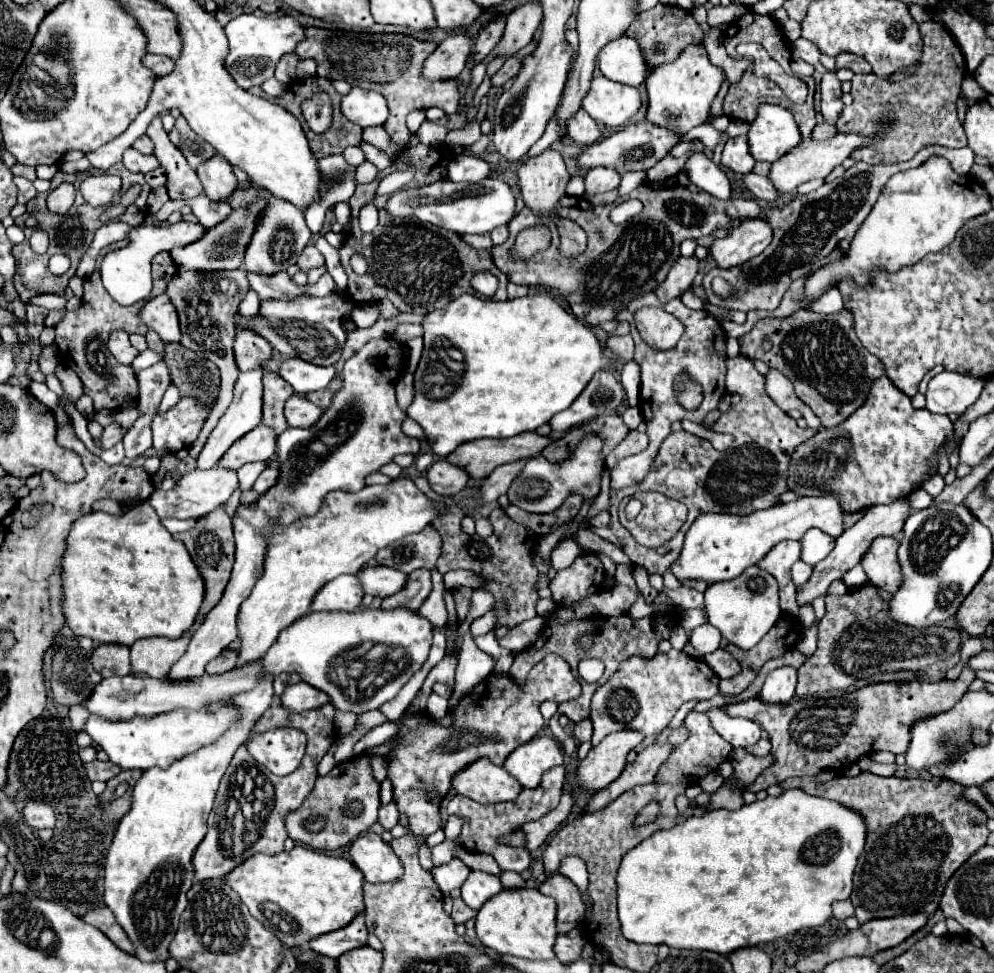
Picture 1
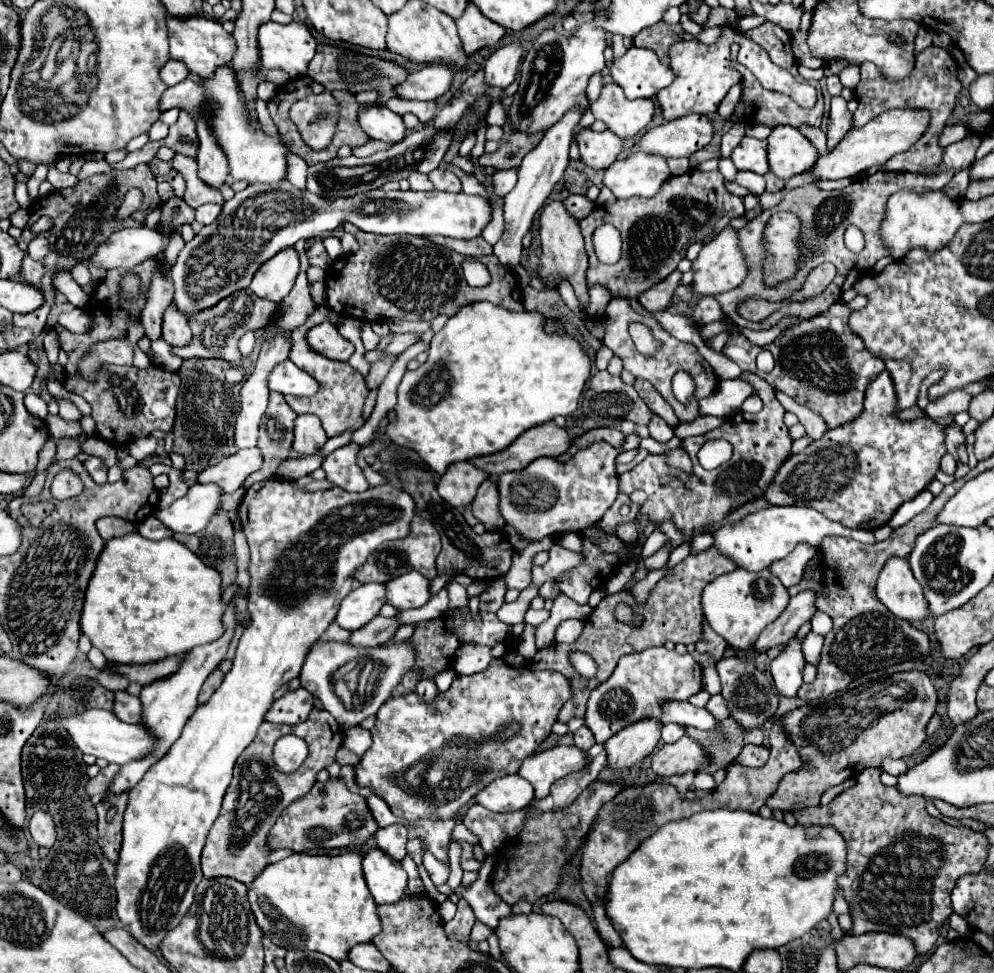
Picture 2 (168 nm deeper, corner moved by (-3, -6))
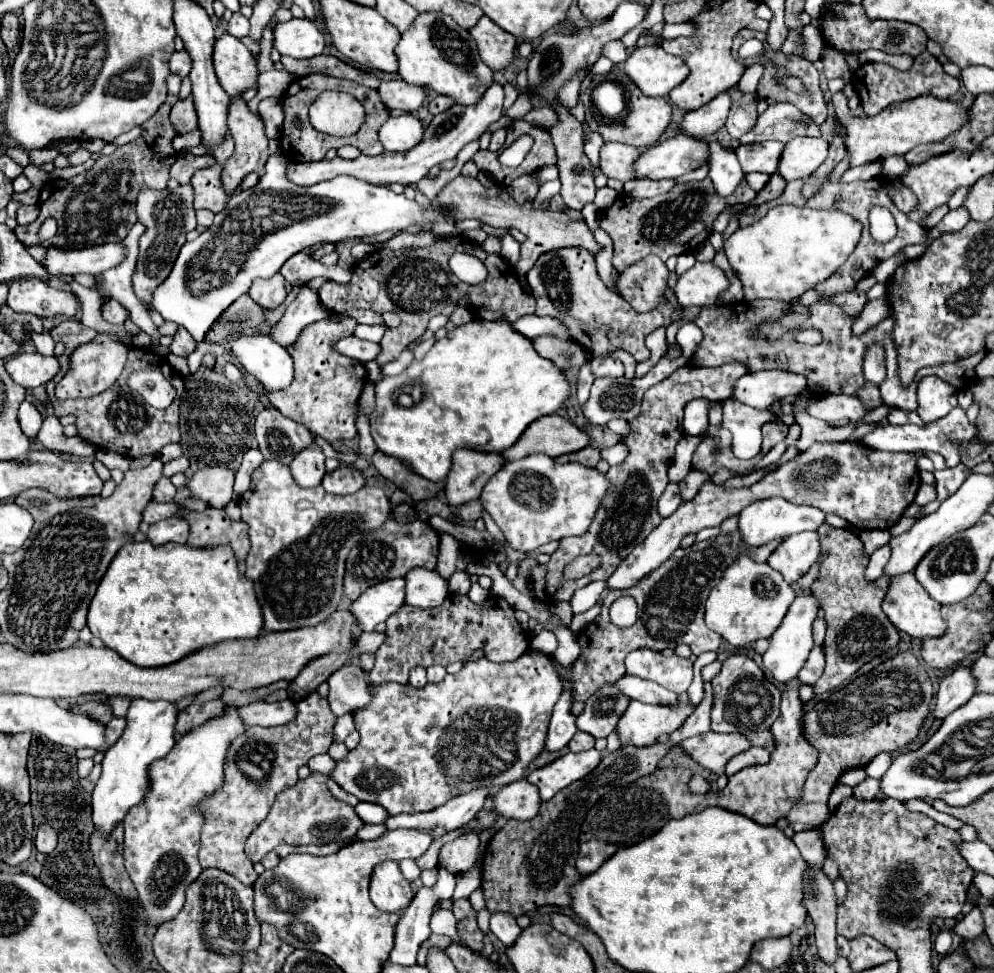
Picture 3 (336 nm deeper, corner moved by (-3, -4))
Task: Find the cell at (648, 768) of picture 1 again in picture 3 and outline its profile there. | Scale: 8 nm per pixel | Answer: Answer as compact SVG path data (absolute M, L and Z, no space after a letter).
M704 733L704 735L696 735L690 737L686 741L682 741L678 745L680 749L684 749L684 753L694 759L698 765L702 765L704 769L722 775L726 763L746 751L750 747L750 743L740 735L740 733Z

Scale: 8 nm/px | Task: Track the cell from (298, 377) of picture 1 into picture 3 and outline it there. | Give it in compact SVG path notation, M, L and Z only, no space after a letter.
M268 335L232 339L230 349L242 369L254 375L266 391L280 391L292 383L294 365L290 353Z

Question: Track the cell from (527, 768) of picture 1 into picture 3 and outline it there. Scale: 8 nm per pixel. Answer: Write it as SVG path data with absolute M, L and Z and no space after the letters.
M596 749L584 751L584 753L568 751L566 755L558 757L556 761L530 771L526 779L538 787L540 799L548 801L562 787L570 785L572 781L578 781L580 777L586 777L600 763L600 757L602 757L600 751L596 751Z

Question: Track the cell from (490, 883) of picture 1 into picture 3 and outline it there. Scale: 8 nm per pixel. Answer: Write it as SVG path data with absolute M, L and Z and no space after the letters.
M496 911L496 913L490 913L490 931L508 947L512 945L512 941L516 941L522 929L518 927L516 919L510 917L510 913Z

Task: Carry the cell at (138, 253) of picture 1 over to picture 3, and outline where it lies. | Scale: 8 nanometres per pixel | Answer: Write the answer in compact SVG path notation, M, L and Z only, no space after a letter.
M122 241L70 251L48 247L44 267L48 269L50 275L76 275L76 273L100 275L102 271L120 265L124 259L126 247Z

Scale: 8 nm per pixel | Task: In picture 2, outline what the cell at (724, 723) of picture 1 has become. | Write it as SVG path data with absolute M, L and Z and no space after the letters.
M664 701L662 703L662 723L680 723L696 729L714 729L718 725L706 709L698 709L688 701Z

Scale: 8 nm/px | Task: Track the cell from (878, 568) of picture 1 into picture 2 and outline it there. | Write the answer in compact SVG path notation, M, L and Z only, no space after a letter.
M888 559L876 583L876 595L898 619L924 623L930 617L928 601L906 559Z

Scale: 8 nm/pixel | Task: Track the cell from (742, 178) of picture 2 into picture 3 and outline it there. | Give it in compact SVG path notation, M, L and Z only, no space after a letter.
M710 143L712 157L710 157L710 173L708 177L714 181L716 193L720 197L728 197L734 193L734 189L744 179L744 171L740 169L740 163L734 153L728 153L720 143Z

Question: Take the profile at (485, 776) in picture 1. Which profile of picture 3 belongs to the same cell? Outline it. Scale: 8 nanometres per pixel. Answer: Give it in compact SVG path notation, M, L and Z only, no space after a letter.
M526 779L514 781L504 785L494 797L494 809L500 813L498 825L502 825L508 819L530 819L538 813L540 797L536 785L528 783Z

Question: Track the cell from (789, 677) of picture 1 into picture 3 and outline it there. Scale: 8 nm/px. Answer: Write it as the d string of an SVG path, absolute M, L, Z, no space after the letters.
M812 595L796 597L794 603L790 605L782 625L770 637L770 647L762 655L762 661L764 661L764 667L772 673L772 677L776 681L780 681L780 683L792 681L792 679L798 677L798 671L804 667L804 663L808 659L808 653L814 645L814 641L812 641L812 621L816 619L816 611L818 611L818 601Z

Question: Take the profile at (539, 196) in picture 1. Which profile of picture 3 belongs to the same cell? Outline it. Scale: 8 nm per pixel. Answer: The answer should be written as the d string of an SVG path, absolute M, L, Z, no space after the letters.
M566 247L540 255L534 267L528 271L526 281L532 287L538 303L536 315L552 315L564 321L574 341L590 351L594 357L602 357L616 347L632 353L636 361L644 361L650 357L650 351L644 345L644 337L664 323L662 313L656 309L648 313L636 313L632 305L628 305L628 301L604 287L596 273L594 257L586 249Z

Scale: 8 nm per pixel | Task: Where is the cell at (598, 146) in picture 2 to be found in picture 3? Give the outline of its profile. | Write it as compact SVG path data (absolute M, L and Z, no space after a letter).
M604 143L600 149L600 165L598 171L606 177L618 179L618 181L630 181L634 177L634 161L640 155L640 151L632 145L620 145L620 143Z

